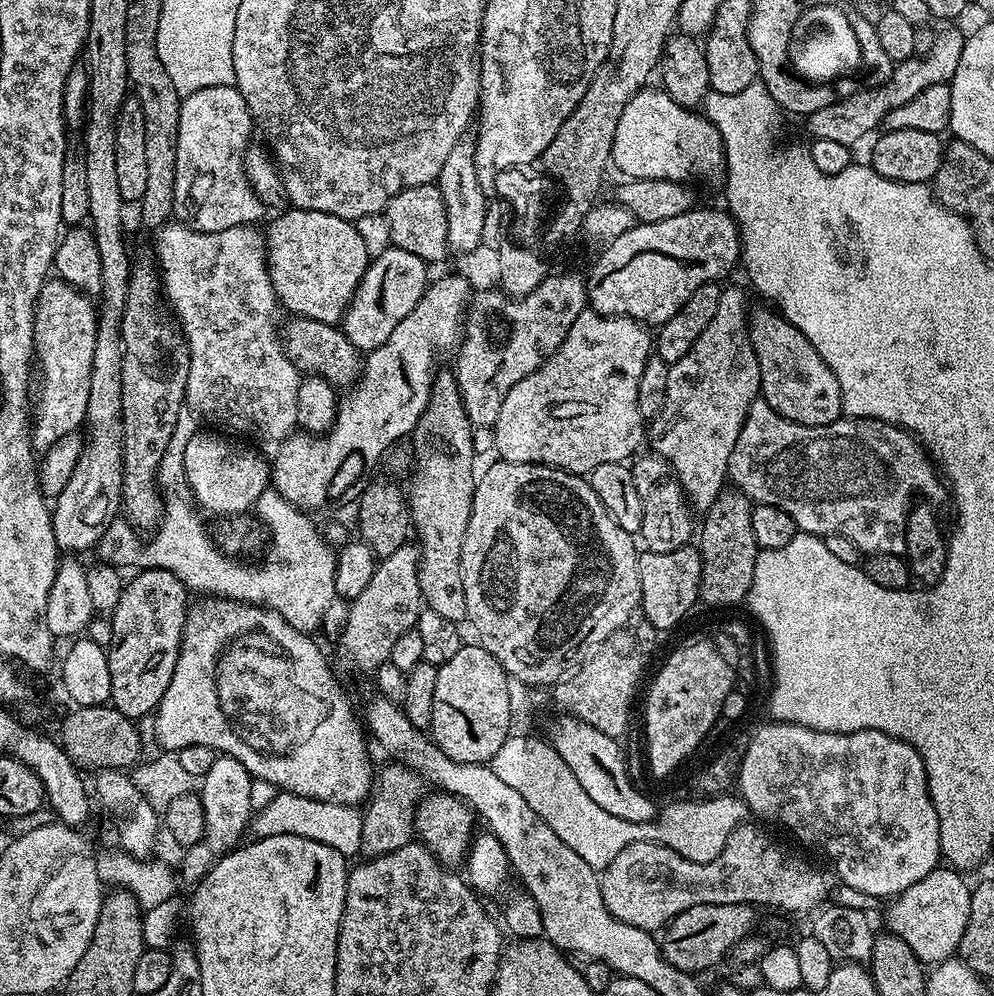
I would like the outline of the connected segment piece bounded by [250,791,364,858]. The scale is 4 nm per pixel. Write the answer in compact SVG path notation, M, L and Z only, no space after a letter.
M277 791L275 795L273 800L265 802L261 812L259 809L252 817L250 828L257 837L294 834L302 838L310 838L314 842L322 842L338 850L338 854L342 854L345 858L361 855L364 814L359 807L351 804L335 804L325 800L310 800L293 792Z

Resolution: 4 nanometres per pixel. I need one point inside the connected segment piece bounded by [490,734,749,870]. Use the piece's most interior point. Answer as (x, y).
(699, 830)

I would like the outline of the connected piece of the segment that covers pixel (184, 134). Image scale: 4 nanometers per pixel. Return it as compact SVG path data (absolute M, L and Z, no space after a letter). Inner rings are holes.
M231 84L226 86L206 86L206 90L194 90L194 94L181 99L180 113L178 114L178 166L174 170L174 202L176 203L174 216L177 221L187 224L190 228L197 228L200 232L217 232L218 230L226 230L237 226L256 226L261 223L259 220L263 218L266 206L258 198L256 191L250 186L248 175L244 169L244 155L253 143L252 128L254 132L254 117L250 106L246 102L244 95Z

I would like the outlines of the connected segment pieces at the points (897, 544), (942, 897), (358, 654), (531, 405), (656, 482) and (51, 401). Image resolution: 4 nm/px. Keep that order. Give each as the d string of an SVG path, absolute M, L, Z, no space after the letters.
M758 398L750 406L746 414L746 422L738 434L738 442L734 442L734 450L730 454L728 463L728 480L735 487L752 501L753 505L765 504L766 506L778 506L794 518L797 529L801 533L809 536L819 536L821 538L830 534L842 534L842 538L850 538L854 546L858 546L861 553L871 554L873 552L885 552L886 554L900 554L904 550L904 529L907 526L909 509L914 504L912 496L921 492L924 496L936 496L942 488L942 480L938 475L938 469L930 459L927 452L924 451L924 445L916 439L912 433L907 432L905 428L900 428L897 424L887 424L881 420L857 420L855 418L837 418L827 424L819 424L811 428L805 424L800 424L796 420L788 420L781 412L772 409L772 405L767 404L763 398Z
M938 866L922 882L900 893L888 908L887 931L906 942L925 965L935 966L953 959L970 920L972 888L961 873L951 866Z
M409 542L398 546L394 554L383 557L374 570L374 578L358 598L347 605L348 617L344 620L344 633L340 644L348 655L348 660L360 672L375 673L378 666L389 663L392 659L394 642L406 630L415 628L424 608L422 590L418 584L420 569L420 549Z
M591 310L578 314L578 318L574 318L574 326L570 326L570 334L566 334L562 346L558 346L558 350L554 350L554 354L548 361L542 366L538 366L538 370L534 370L534 374L522 378L522 382L515 384L504 395L502 410L498 410L498 418L494 425L496 448L500 451L499 459L511 464L549 464L552 468L561 468L563 472L587 474L593 472L598 466L602 466L602 462L622 464L629 459L627 456L635 457L641 451L641 449L639 450L640 443L644 440L644 427L646 427L644 416L638 410L638 382L642 378L642 370L646 366L648 357L653 355L653 352L653 333L640 321L632 320L629 316L603 316Z
M641 455L631 465L634 474L634 486L638 486L638 498L642 498L642 526L638 533L639 539L644 539L643 547L650 552L666 554L670 550L678 550L693 539L694 524L692 528L693 509L690 507L684 488L676 477L676 469L664 456Z
M45 280L36 298L32 318L32 342L38 359L40 409L35 409L32 446L43 454L58 438L77 431L85 423L86 402L90 398L90 370L94 366L97 305L87 292L79 292L65 280Z

